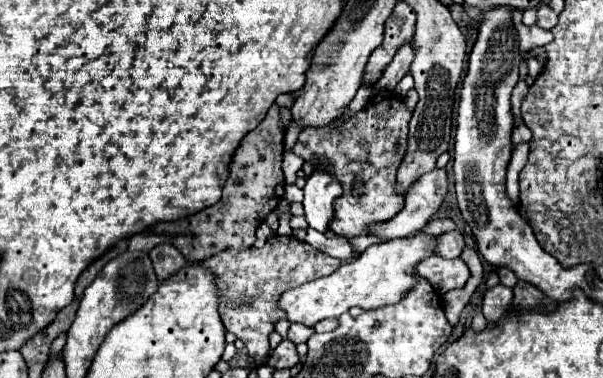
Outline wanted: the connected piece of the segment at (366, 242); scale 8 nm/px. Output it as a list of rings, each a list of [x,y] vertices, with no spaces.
[[[365,234],[365,236],[355,236],[355,238],[349,238],[349,244],[353,246],[353,250],[355,250],[357,254],[361,254],[367,246],[371,246],[371,244],[375,244],[375,242],[381,242],[381,240],[379,240],[379,238],[375,240],[373,236],[367,236],[367,234]]]

